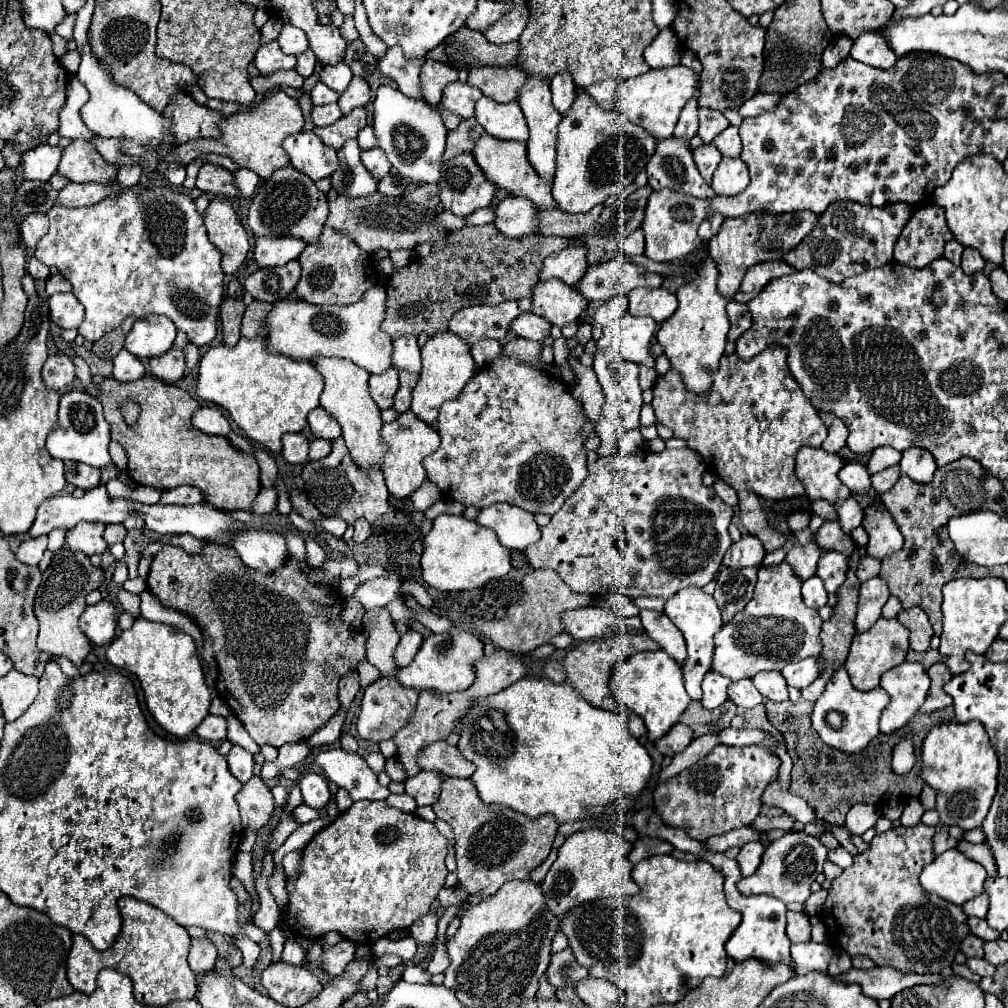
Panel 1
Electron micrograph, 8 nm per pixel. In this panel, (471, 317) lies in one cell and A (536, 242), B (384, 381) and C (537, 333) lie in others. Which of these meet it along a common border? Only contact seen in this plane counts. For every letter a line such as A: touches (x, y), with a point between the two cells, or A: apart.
A: touches (478, 304)
B: apart
C: touches (514, 320)

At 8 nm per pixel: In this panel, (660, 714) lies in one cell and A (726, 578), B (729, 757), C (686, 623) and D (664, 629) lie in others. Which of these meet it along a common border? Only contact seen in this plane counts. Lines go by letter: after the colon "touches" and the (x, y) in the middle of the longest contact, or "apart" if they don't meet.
A: apart
B: apart
C: touches (684, 684)
D: touches (670, 657)

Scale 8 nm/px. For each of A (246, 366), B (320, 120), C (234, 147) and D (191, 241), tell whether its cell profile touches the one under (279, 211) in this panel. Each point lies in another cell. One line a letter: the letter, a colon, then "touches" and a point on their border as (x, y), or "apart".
A: apart
B: apart
C: touches (275, 170)
D: apart

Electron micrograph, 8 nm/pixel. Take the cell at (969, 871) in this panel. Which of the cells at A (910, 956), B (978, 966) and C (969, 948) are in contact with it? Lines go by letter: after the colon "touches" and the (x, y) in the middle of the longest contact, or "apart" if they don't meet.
A: touches (933, 893)
B: apart
C: apart

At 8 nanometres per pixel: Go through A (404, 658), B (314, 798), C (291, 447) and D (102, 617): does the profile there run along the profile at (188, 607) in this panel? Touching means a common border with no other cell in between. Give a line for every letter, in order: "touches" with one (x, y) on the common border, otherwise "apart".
A: apart
B: apart
C: apart
D: apart

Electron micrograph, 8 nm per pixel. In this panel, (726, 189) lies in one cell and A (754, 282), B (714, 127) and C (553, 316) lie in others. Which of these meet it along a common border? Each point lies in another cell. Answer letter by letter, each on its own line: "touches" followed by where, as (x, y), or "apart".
A: apart
B: apart
C: apart

